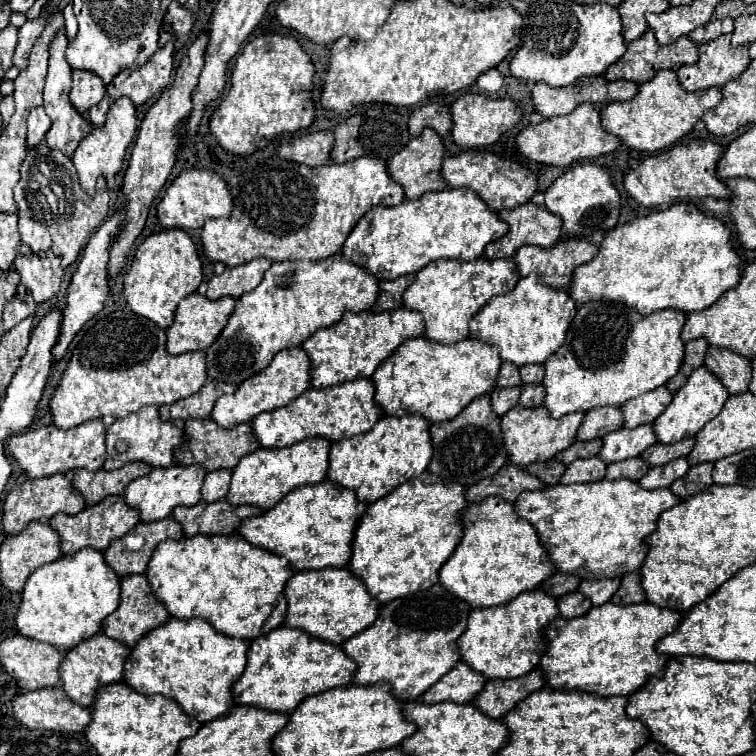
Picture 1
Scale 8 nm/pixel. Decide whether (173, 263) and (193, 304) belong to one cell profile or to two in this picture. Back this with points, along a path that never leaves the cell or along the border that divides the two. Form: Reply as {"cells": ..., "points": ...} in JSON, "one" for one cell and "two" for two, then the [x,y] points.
{"cells":"two","points":[[166,330],[173,325],[175,312],[180,301],[183,301],[188,295],[197,293]]}

